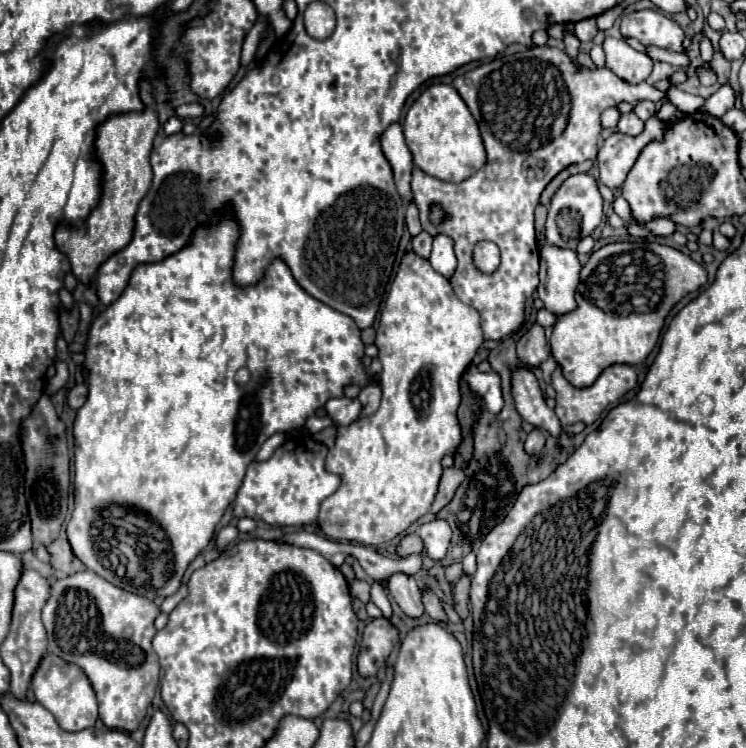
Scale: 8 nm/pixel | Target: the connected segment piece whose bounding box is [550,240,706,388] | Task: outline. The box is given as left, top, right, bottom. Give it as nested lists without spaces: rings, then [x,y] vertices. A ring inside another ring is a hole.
[[[640,240],[640,242],[616,242],[602,246],[590,254],[590,260],[582,268],[580,284],[576,290],[578,308],[558,318],[550,338],[550,350],[556,362],[562,366],[564,376],[576,388],[586,388],[596,382],[604,368],[612,364],[642,364],[646,356],[654,350],[664,320],[670,310],[690,292],[696,292],[706,284],[706,270],[694,262],[690,256],[676,248]]]

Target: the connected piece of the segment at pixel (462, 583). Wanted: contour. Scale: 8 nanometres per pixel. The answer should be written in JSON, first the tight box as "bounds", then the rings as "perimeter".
{"bounds":[454,576,470,618],"perimeter":[[[462,576],[454,586],[454,610],[460,618],[468,616],[468,590],[470,590],[470,578]]]}

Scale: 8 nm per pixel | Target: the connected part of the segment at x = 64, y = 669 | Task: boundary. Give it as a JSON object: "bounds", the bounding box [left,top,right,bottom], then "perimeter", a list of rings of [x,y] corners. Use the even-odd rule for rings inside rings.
{"bounds":[32,654,98,732],"perimeter":[[[48,654],[40,664],[40,670],[32,678],[32,690],[34,690],[36,700],[44,708],[48,708],[52,712],[52,716],[56,718],[56,722],[60,724],[60,728],[64,728],[68,732],[78,732],[78,730],[90,728],[98,720],[98,702],[96,702],[94,690],[88,682],[86,674],[74,664],[66,664],[64,660]]]}

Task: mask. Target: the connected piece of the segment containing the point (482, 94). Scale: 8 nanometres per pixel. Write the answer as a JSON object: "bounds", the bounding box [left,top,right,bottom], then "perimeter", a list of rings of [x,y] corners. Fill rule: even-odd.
{"bounds":[412,46,666,340],"perimeter":[[[532,46],[532,48],[526,50],[526,52],[518,52],[518,54],[512,54],[512,56],[502,56],[502,58],[496,58],[496,60],[492,60],[492,62],[480,64],[478,68],[474,68],[474,70],[462,74],[462,76],[456,76],[454,82],[452,82],[452,86],[458,90],[458,94],[462,96],[462,100],[466,102],[466,106],[470,108],[474,120],[476,120],[478,126],[480,126],[480,134],[482,134],[482,140],[484,140],[484,146],[486,146],[486,152],[488,152],[488,162],[486,162],[486,166],[482,166],[476,174],[472,174],[468,180],[464,180],[464,182],[460,182],[460,184],[442,182],[442,180],[438,180],[438,178],[428,176],[428,174],[424,174],[422,170],[414,168],[414,172],[412,172],[412,192],[414,192],[414,202],[416,202],[418,210],[420,210],[422,228],[424,228],[430,236],[446,234],[446,236],[450,236],[450,238],[454,240],[454,254],[456,254],[456,258],[458,258],[458,268],[456,268],[456,272],[454,272],[454,276],[452,276],[452,280],[450,280],[450,284],[452,284],[452,288],[454,288],[454,294],[456,294],[464,304],[470,304],[470,306],[474,306],[474,308],[478,310],[484,338],[486,338],[486,340],[500,340],[500,338],[504,338],[504,336],[508,336],[508,334],[512,334],[512,332],[516,332],[516,330],[520,328],[520,324],[524,322],[524,302],[526,302],[526,298],[528,298],[528,296],[536,290],[536,286],[538,286],[538,246],[536,246],[534,212],[536,206],[538,206],[538,202],[540,202],[540,194],[542,194],[542,190],[546,188],[546,184],[548,184],[558,172],[562,172],[564,168],[568,168],[570,164],[580,164],[580,162],[584,162],[584,160],[594,160],[594,158],[596,158],[596,152],[598,152],[598,136],[600,136],[600,132],[602,132],[600,114],[602,114],[606,108],[618,106],[620,102],[630,102],[632,106],[636,106],[640,100],[658,102],[658,100],[664,100],[664,98],[666,98],[666,92],[660,92],[656,86],[650,86],[648,82],[628,84],[628,82],[620,80],[616,74],[612,74],[608,68],[596,68],[596,70],[580,68],[580,70],[576,70],[574,62],[568,58],[568,54],[566,54],[564,50],[560,50],[560,48],[550,48],[550,46]],[[434,202],[442,204],[444,210],[446,210],[446,214],[448,214],[446,222],[442,222],[440,226],[434,226],[434,224],[430,222],[430,204],[434,204]],[[480,240],[492,240],[492,242],[496,242],[498,248],[500,248],[500,252],[502,252],[502,264],[500,264],[500,268],[498,268],[492,276],[484,276],[482,272],[478,272],[476,266],[474,266],[474,262],[472,262],[472,248],[474,248],[474,244],[480,242]]]}

